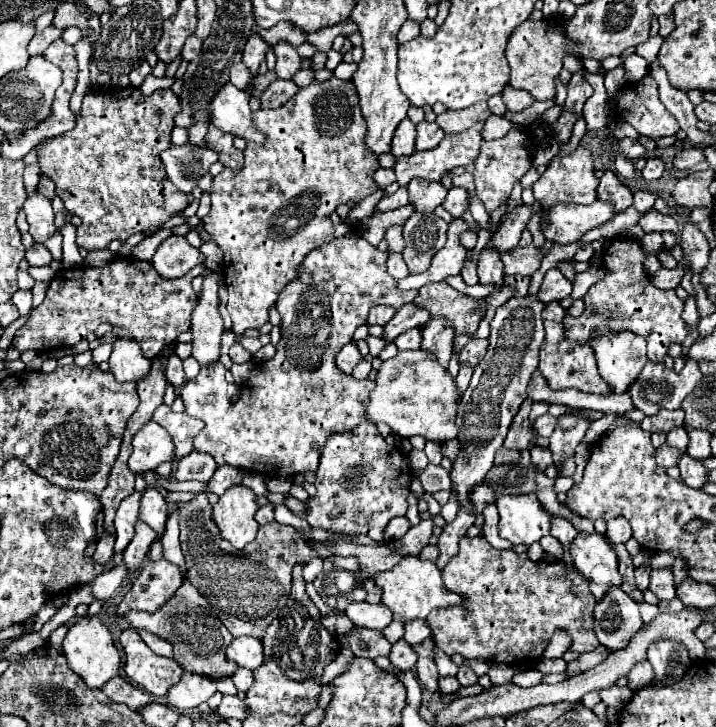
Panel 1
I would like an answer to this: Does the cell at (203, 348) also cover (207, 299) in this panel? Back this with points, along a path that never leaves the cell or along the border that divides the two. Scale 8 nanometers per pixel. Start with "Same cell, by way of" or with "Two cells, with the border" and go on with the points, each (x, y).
Same cell, by way of (206, 324)

